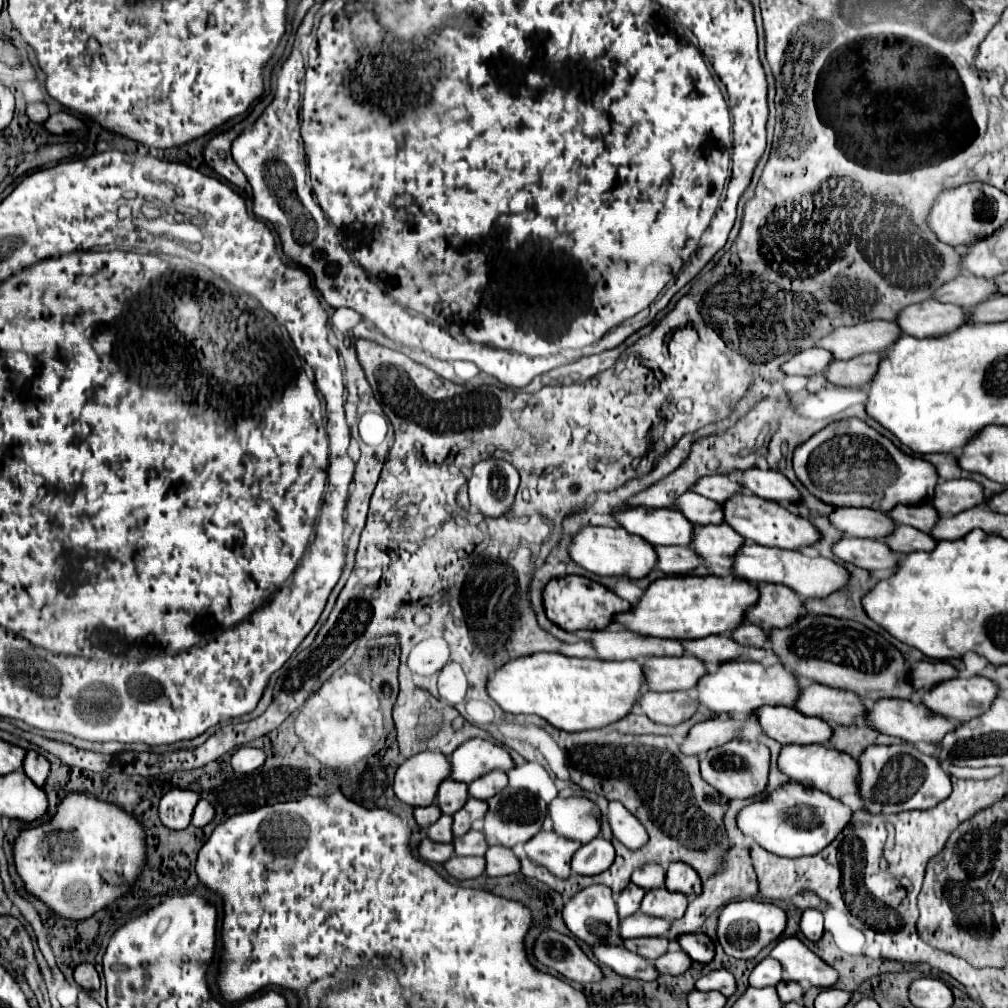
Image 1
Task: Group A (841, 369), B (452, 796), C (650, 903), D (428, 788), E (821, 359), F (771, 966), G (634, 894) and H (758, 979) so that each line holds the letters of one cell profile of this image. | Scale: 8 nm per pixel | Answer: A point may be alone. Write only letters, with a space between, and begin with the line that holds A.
A
B
C
D
E
F H
G

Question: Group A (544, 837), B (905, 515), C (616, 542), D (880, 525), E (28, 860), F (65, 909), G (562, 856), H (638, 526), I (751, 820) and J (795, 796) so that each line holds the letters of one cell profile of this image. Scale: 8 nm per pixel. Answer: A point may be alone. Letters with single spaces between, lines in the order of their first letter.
A G
B
C
D
E F
H
I J

